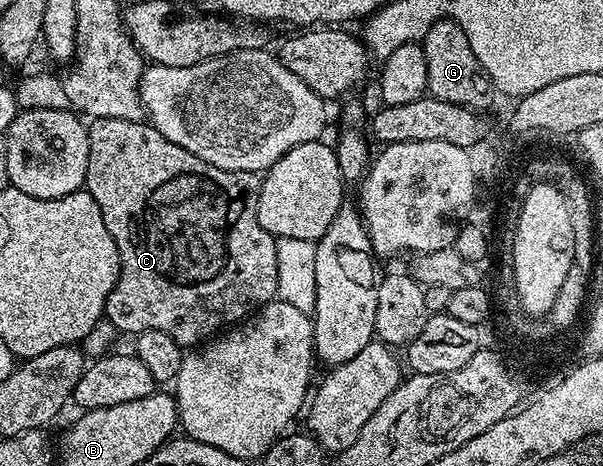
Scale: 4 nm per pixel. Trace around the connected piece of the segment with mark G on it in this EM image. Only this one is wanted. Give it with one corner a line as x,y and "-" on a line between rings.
439,19
432,23
421,41
425,53
425,69
427,70
427,90
430,98
441,101
453,101
462,107
471,107
482,112
483,107
497,99
497,92
491,79
485,73
481,61
473,54
469,46
469,37
465,37
465,29
451,19

